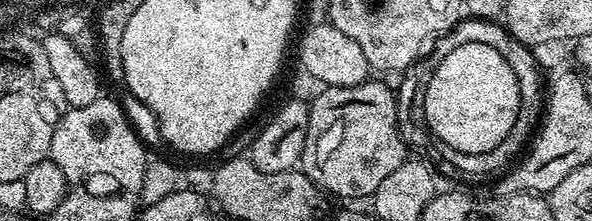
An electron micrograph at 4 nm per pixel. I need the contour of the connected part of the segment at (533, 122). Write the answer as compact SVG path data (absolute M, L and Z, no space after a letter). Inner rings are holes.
M503 31L501 35L500 47L502 53L508 62L508 66L512 66L520 86L520 110L516 118L516 126L512 126L512 130L508 130L508 138L504 138L504 142L500 142L500 146L496 146L496 150L488 150L484 154L464 156L460 150L443 147L441 149L443 162L451 164L453 171L458 174L461 173L463 168L492 168L496 174L501 173L523 151L524 145L531 139L532 133L540 120L540 105L544 100L544 80L538 77L538 64L534 61L533 54L530 53L533 52L531 45L521 44L510 32Z

